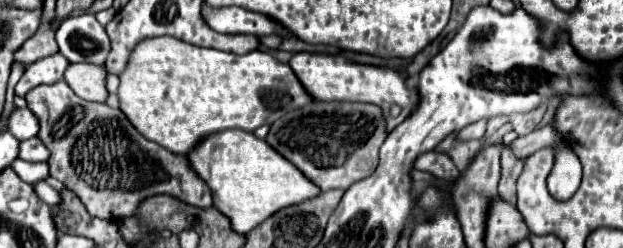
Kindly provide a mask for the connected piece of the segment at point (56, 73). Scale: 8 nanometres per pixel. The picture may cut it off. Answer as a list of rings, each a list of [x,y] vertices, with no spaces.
[[[52,54],[48,58],[40,58],[40,60],[32,62],[32,66],[28,66],[28,70],[22,74],[20,82],[16,84],[16,94],[26,96],[28,90],[32,90],[40,84],[54,84],[54,82],[62,80],[68,64],[70,62],[66,62],[66,58],[62,58],[62,54]]]

